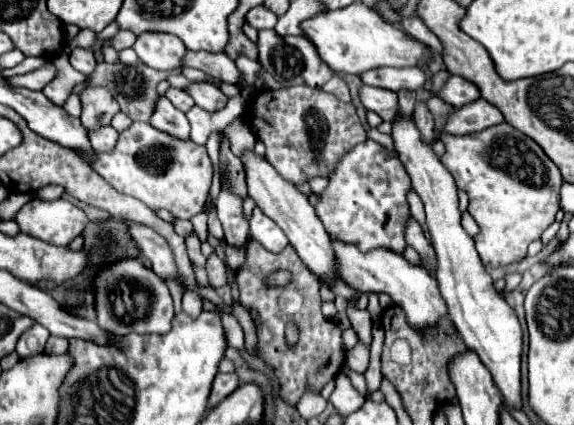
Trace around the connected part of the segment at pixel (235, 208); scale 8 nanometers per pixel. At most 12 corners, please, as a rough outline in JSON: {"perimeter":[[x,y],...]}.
{"perimeter":[[224,182],[216,200],[226,244],[242,248],[248,220],[242,196]]}

